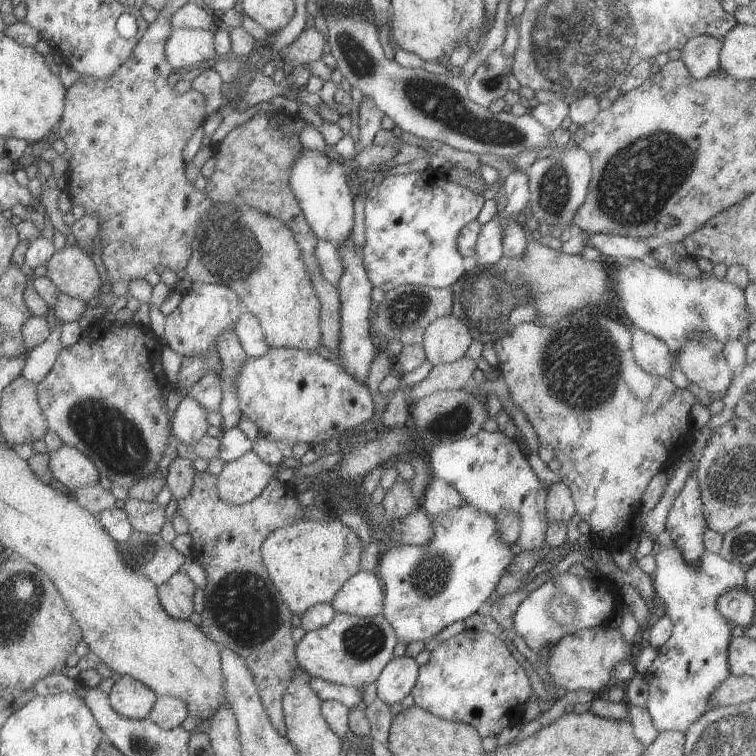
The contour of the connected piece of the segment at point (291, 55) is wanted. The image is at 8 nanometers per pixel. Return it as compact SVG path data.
M316 27L305 29L293 44L282 51L282 62L289 61L298 66L321 60L326 41L326 36L323 38Z

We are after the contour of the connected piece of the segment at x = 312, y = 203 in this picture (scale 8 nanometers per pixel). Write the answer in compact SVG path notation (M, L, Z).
M304 149L300 158L292 166L289 181L300 209L303 211L308 225L318 239L336 246L346 243L352 235L354 226L354 198L356 186L346 176L341 160L333 153L322 155Z

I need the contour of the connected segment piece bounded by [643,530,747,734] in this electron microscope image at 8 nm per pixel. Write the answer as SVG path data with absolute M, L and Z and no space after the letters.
M664 530L661 534L653 538L656 542L656 551L654 552L655 560L657 563L657 568L655 571L653 578L653 582L655 585L655 592L657 593L657 597L660 597L661 600L665 603L665 611L666 615L674 622L674 631L672 636L670 636L669 640L666 640L666 643L660 648L657 649L658 656L646 673L644 673L644 679L648 684L648 692L650 693L648 698L648 706L647 710L652 718L654 727L658 730L659 733L667 732L667 731L675 731L686 733L688 728L692 726L697 719L700 719L706 712L709 712L712 708L716 708L716 706L709 706L711 704L711 697L713 693L732 675L729 668L729 647L732 638L730 624L728 624L728 620L720 614L720 612L716 609L717 599L732 588L745 588L745 578L747 573L747 567L744 565L740 565L737 563L732 563L731 561L726 560L725 557L722 557L720 554L708 553L706 552L700 560L700 563L697 563L697 566L691 566L691 563L686 563L683 555L680 553L680 550L675 546L675 543L672 541L670 535L667 534L666 530Z

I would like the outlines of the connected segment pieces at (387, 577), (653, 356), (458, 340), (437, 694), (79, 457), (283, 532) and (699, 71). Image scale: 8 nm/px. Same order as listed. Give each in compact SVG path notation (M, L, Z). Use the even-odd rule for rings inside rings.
M466 502L447 514L433 518L433 540L425 546L394 544L391 550L380 554L376 572L383 583L385 602L383 616L395 631L397 640L408 645L428 642L449 625L475 614L480 606L497 590L504 572L514 555L510 546L501 542L497 532L498 519Z
M635 326L631 338L631 354L642 371L658 377L672 372L672 360L676 358L661 339Z
M444 316L435 319L425 331L423 346L432 365L444 365L462 359L474 338L463 320Z
M465 629L431 651L429 662L419 667L419 676L411 694L415 699L415 705L433 716L472 725L481 739L498 737L506 728L524 722L525 704L533 694L528 671L529 668L525 667L521 658L508 648L504 639L490 632Z
M62 446L60 451L49 454L49 466L57 481L71 491L93 486L101 475L94 462L72 446Z
M300 519L291 526L274 530L264 540L261 551L263 564L274 587L294 615L302 616L319 603L332 603L342 586L360 571L361 554L367 542L366 535L366 530L354 532L338 519Z
M699 35L688 40L681 49L681 60L697 80L707 78L721 69L720 54L723 42L709 35Z

